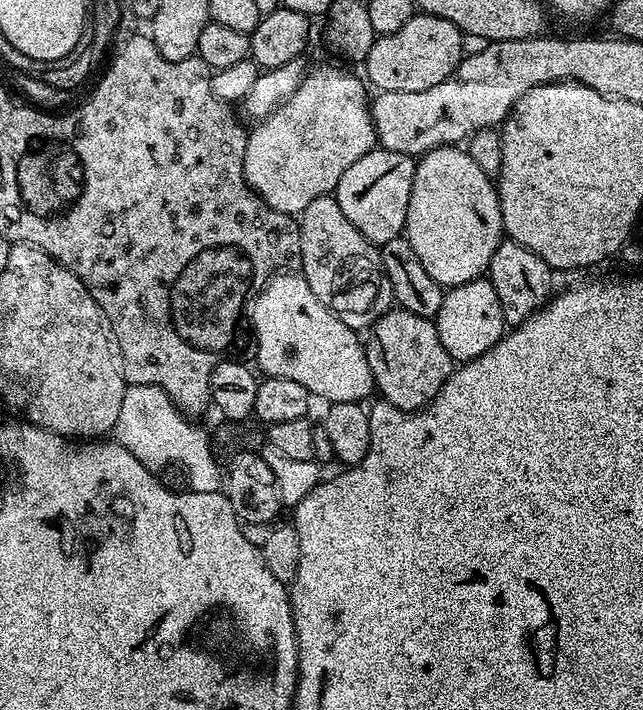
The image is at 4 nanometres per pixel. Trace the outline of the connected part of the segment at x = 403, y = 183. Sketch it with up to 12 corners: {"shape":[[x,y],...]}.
{"shape":[[377,146],[342,174],[342,214],[371,244],[403,233],[413,157]]}

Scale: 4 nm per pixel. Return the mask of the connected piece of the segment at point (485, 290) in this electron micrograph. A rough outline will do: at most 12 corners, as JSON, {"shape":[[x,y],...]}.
{"shape":[[487,278],[447,289],[434,323],[454,362],[506,331]]}

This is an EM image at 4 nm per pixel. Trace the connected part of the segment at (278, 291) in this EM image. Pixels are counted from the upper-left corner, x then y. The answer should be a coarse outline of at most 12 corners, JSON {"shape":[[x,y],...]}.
{"shape":[[303,275],[253,299],[256,360],[324,402],[373,395],[365,341]]}

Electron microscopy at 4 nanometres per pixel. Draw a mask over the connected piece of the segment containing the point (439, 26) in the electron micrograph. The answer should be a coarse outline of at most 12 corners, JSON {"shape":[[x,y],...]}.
{"shape":[[412,16],[376,37],[367,83],[430,90],[465,55],[460,28]]}

